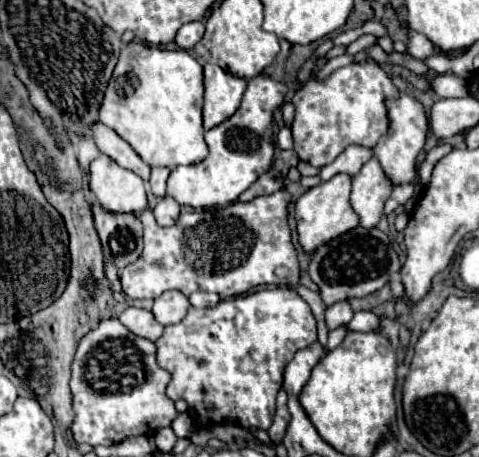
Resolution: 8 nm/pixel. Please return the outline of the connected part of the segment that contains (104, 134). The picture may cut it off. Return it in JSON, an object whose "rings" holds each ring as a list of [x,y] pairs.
{"rings":[[[95,122],[95,128],[91,128],[91,132],[93,132],[93,140],[95,140],[97,148],[103,154],[107,154],[119,166],[133,170],[147,182],[151,168],[139,158],[139,154],[113,128],[107,128],[103,122]]]}

